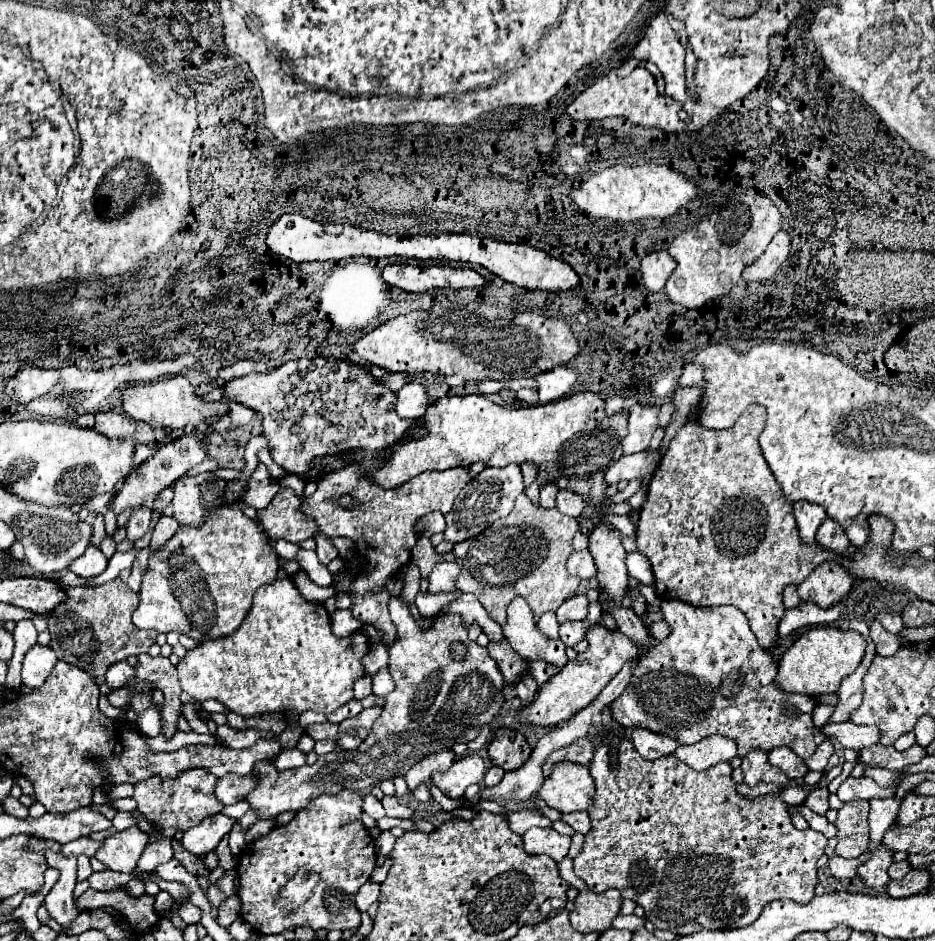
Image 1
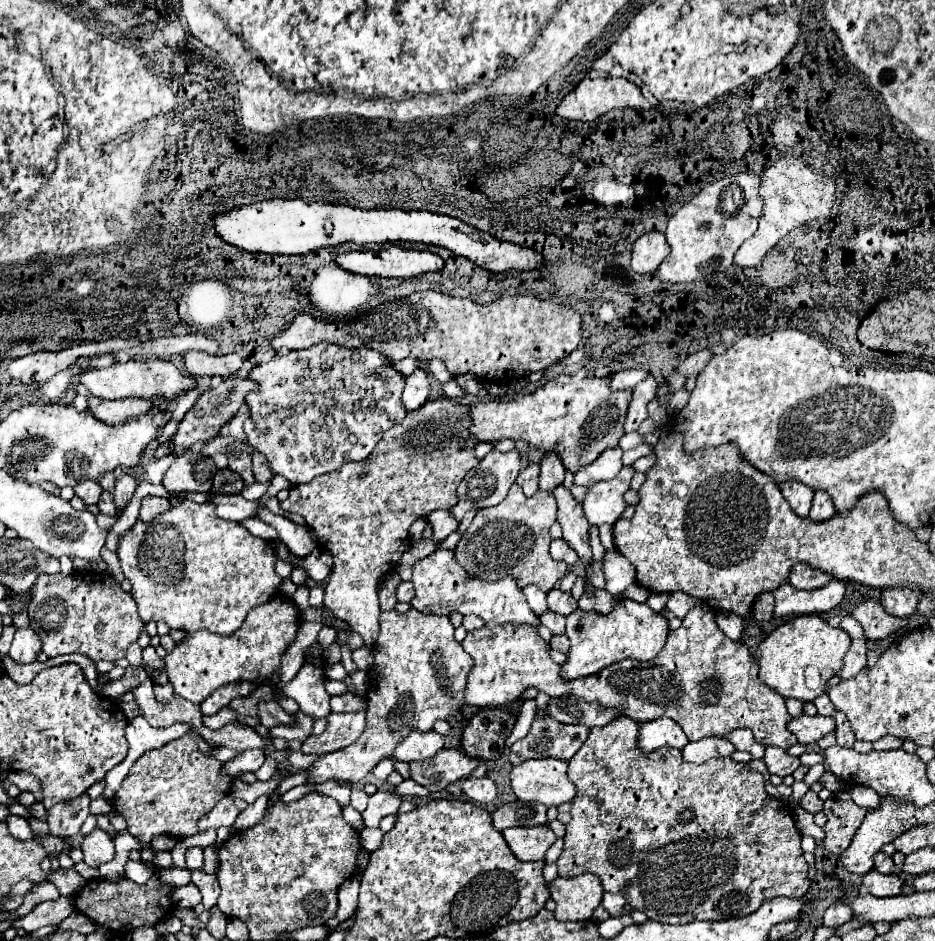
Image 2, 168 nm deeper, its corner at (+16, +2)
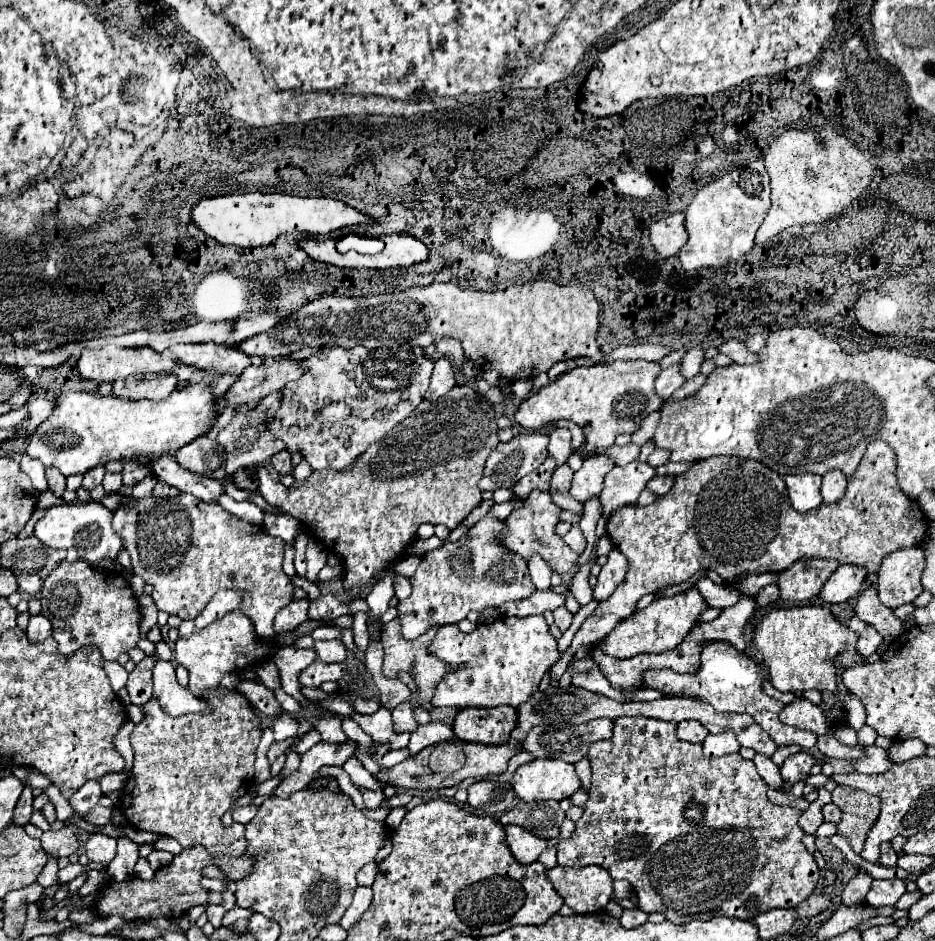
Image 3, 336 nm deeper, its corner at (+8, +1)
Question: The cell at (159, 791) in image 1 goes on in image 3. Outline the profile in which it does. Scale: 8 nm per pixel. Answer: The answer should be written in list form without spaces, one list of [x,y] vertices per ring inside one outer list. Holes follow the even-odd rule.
[[[222,685],[220,689],[216,689],[216,693],[204,693],[204,697],[200,699],[212,705],[210,713],[168,717],[168,713],[164,713],[160,705],[156,705],[154,697],[140,707],[144,709],[144,721],[136,723],[130,735],[136,755],[134,769],[130,771],[126,787],[120,795],[120,811],[124,811],[124,817],[132,827],[158,835],[168,835],[176,839],[182,847],[200,843],[212,855],[226,853],[238,857],[246,853],[248,847],[248,841],[244,837],[244,825],[232,823],[226,827],[222,825],[222,815],[238,797],[248,793],[250,781],[254,783],[254,759],[262,737],[260,719],[240,693],[230,691]]]

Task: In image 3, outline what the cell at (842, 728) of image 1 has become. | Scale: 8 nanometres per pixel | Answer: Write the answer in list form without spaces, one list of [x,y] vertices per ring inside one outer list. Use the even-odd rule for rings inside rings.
[[[798,697],[792,703],[784,705],[782,711],[780,711],[780,721],[786,723],[786,725],[794,725],[798,729],[814,731],[816,735],[826,735],[826,733],[834,731],[826,723],[824,711],[818,705],[814,705],[808,699],[804,699],[804,697]]]

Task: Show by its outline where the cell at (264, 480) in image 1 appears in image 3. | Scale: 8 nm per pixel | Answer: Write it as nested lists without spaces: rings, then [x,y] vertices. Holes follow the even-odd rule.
[[[280,451],[280,453],[272,455],[270,461],[272,461],[274,469],[276,469],[280,475],[290,475],[292,469],[294,469],[294,465],[292,465],[292,457],[290,457],[288,451]]]

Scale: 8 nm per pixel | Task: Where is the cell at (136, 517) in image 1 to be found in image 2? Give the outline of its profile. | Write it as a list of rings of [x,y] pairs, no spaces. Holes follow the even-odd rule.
[[[124,474],[120,480],[116,480],[116,490],[114,490],[114,504],[116,512],[122,512],[126,504],[132,500],[136,490],[136,480],[130,474]]]

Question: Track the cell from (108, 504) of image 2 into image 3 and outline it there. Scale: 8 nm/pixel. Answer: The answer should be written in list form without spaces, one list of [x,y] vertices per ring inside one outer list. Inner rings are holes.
[[[106,473],[102,485],[104,485],[106,493],[114,493],[114,489],[120,489],[120,485],[122,485],[122,475],[120,473]]]

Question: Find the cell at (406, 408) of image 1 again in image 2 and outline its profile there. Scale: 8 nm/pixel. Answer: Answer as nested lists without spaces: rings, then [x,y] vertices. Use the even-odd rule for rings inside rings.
[[[416,368],[410,376],[406,376],[406,386],[402,390],[402,404],[408,412],[420,408],[428,400],[428,374]]]

